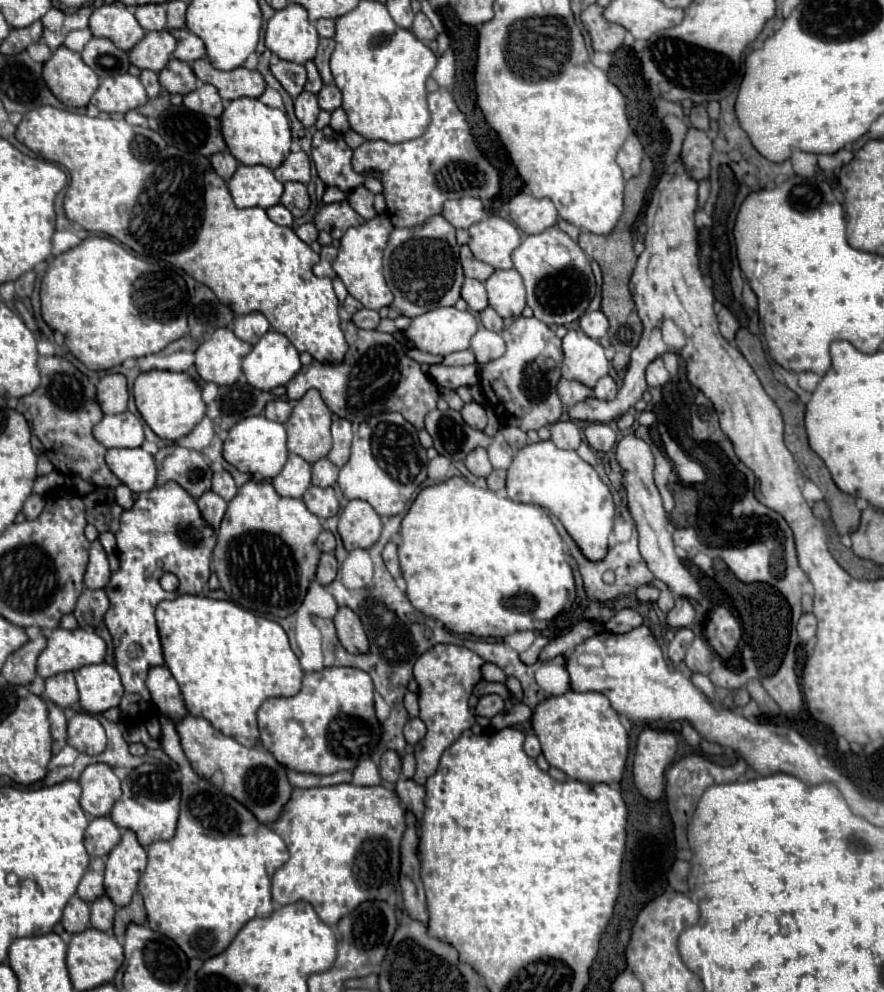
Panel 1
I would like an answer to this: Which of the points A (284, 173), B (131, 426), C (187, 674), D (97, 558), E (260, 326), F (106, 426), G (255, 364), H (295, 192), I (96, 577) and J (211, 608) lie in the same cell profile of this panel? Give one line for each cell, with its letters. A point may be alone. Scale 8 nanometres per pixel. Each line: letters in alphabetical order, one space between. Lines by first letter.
A
B F
C J
D I
E
G
H

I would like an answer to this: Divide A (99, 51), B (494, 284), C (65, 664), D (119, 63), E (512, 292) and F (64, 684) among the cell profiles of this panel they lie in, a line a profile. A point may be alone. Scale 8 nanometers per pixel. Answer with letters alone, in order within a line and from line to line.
A D
B E
C
F

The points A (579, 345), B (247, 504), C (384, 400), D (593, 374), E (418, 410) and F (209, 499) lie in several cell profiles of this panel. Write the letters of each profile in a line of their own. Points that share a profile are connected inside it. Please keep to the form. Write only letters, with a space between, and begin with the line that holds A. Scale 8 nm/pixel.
A D
B
C E
F

